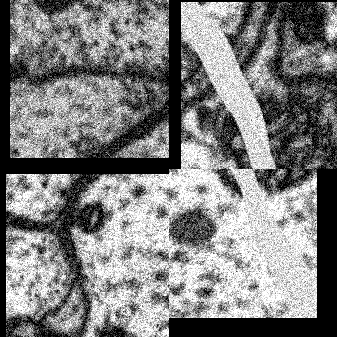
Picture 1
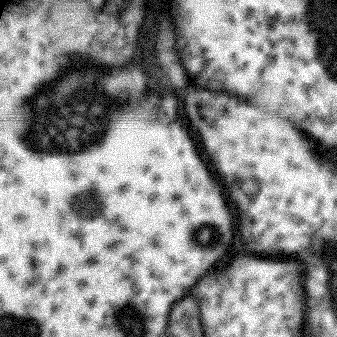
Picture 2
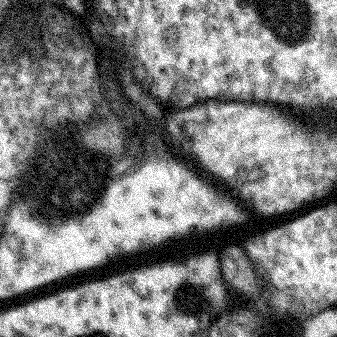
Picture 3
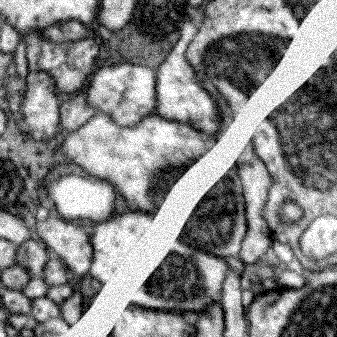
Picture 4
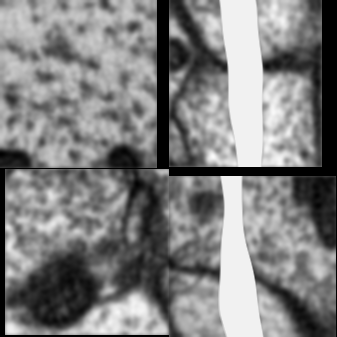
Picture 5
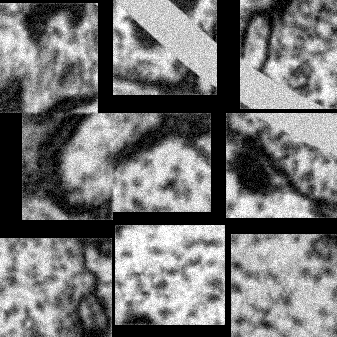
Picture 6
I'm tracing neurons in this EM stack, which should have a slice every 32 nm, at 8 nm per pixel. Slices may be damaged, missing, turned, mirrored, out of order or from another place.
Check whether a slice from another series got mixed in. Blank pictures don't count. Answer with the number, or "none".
4

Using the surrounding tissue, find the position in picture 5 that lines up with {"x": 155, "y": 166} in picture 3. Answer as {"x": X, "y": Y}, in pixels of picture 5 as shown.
{"x": 140, "y": 297}

